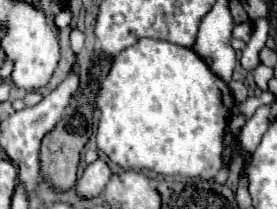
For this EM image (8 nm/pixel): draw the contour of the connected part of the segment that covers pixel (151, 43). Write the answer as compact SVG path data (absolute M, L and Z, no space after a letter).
M140 38L114 58L102 82L96 106L102 112L98 124L98 148L124 170L152 170L156 174L180 174L190 178L214 178L222 166L222 136L234 98L224 80L192 50L158 38Z

